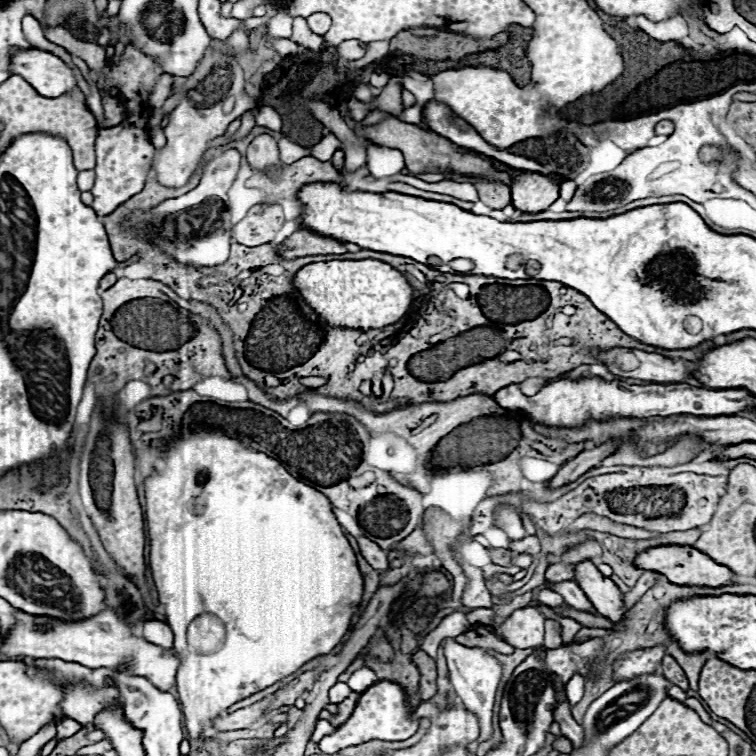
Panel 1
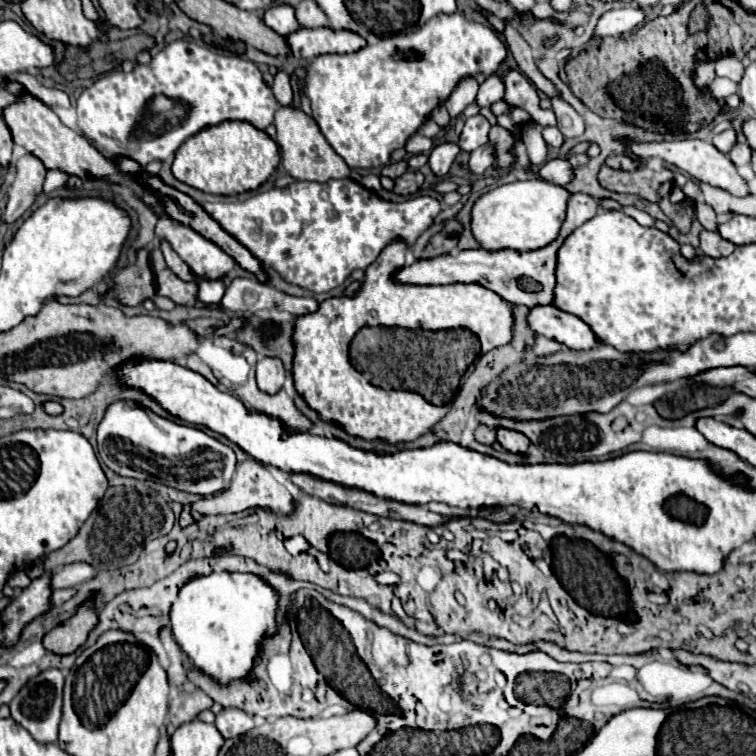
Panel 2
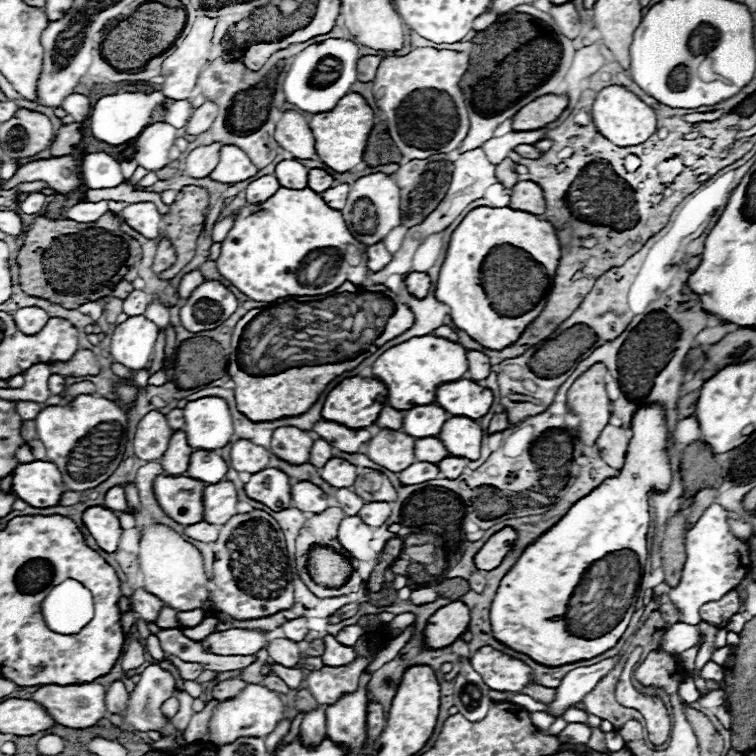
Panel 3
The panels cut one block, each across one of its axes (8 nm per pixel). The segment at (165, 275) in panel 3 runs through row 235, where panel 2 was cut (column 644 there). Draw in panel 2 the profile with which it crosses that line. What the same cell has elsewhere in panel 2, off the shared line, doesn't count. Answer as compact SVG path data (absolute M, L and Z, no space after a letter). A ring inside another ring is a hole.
M604 164L598 172L598 182L606 190L636 194L648 202L660 202L660 198L668 196L674 188L674 176L670 170L652 170L644 164L632 172L614 170Z

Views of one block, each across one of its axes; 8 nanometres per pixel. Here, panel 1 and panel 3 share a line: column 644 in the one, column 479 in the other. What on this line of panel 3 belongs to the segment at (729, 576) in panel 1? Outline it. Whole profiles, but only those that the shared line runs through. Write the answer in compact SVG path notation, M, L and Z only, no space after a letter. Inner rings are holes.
M502 528L500 532L492 534L490 540L474 556L476 568L478 570L494 570L496 566L500 566L504 556L510 552L514 540L516 540L516 532L512 528Z

